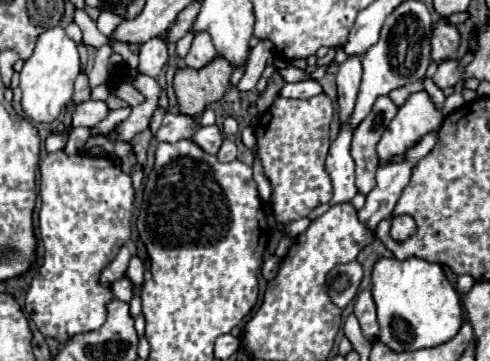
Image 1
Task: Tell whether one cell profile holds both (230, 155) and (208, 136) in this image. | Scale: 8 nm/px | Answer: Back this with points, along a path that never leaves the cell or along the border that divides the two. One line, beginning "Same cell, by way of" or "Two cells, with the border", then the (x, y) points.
Two cells, with the border (216, 156), (226, 137)

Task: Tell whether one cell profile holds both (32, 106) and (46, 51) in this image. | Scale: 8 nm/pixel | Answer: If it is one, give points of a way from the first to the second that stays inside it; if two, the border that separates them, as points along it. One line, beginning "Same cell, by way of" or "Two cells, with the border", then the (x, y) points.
Same cell, by way of (40, 79)

